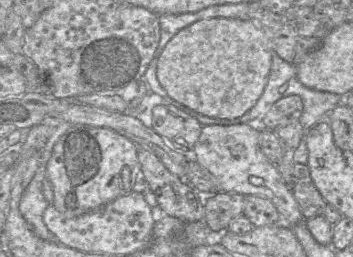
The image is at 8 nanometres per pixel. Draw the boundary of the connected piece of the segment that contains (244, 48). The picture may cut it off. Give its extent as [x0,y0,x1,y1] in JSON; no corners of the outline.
[157,18,274,119]

